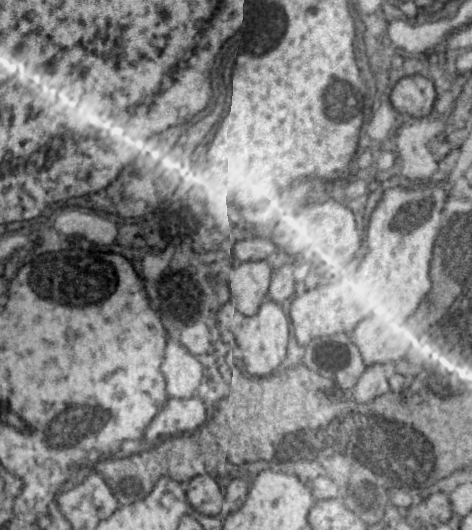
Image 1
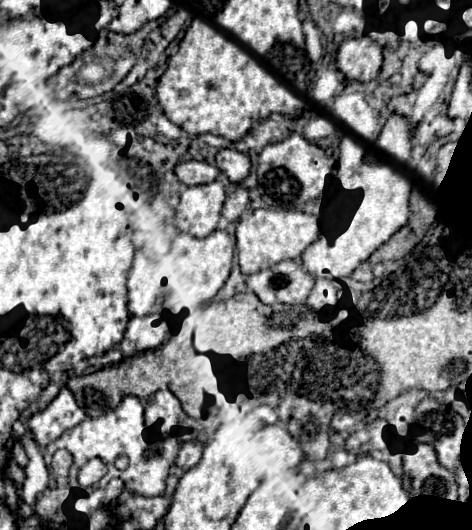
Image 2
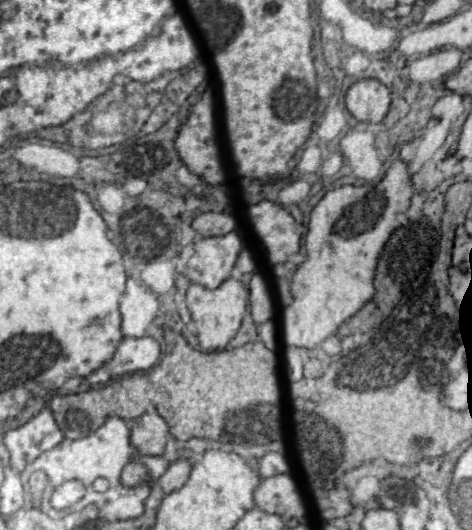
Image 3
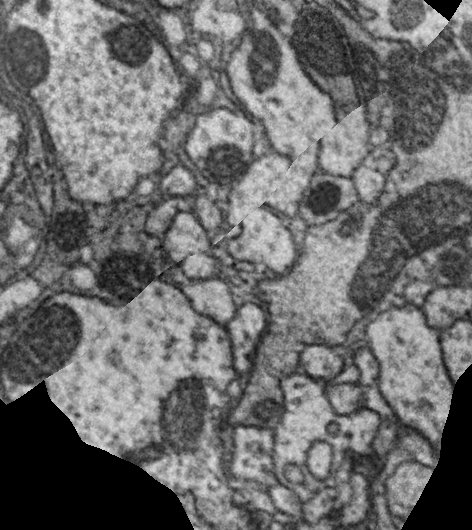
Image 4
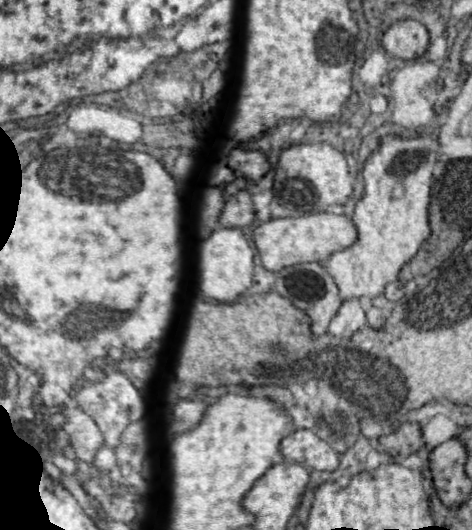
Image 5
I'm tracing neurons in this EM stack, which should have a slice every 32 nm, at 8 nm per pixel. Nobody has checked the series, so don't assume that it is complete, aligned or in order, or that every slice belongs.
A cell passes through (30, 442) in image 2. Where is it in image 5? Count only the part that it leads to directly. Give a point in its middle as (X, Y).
(105, 460)

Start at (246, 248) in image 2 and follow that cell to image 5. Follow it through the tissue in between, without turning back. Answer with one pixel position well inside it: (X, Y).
(286, 241)

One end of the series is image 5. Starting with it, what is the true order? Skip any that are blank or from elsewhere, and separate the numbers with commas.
5, 1, 4, 3, 2

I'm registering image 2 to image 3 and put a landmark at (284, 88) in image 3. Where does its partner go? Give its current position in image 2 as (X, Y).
(276, 53)

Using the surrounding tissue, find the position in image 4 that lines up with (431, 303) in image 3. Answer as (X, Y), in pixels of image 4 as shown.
(374, 60)

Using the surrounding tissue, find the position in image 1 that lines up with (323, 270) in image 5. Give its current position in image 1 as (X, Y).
(347, 340)

